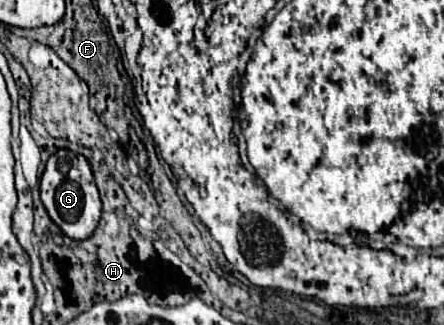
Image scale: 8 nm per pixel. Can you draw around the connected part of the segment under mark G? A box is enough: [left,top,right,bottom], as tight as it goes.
[41,149,101,241]

